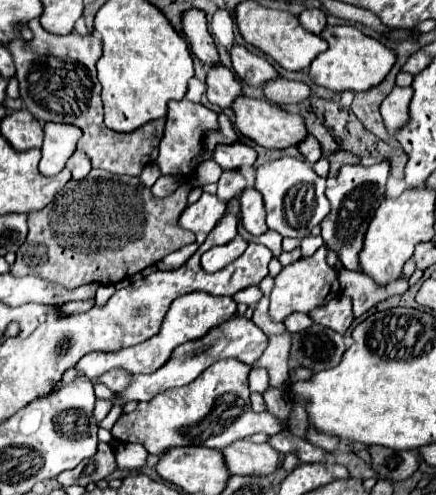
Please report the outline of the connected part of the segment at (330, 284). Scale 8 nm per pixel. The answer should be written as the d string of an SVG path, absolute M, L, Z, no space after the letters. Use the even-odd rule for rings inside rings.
M322 246L312 258L300 258L298 262L282 268L282 272L276 276L276 286L270 294L270 318L274 322L282 322L292 312L308 314L308 310L326 304L340 292L336 272L326 264L326 252L328 248Z

